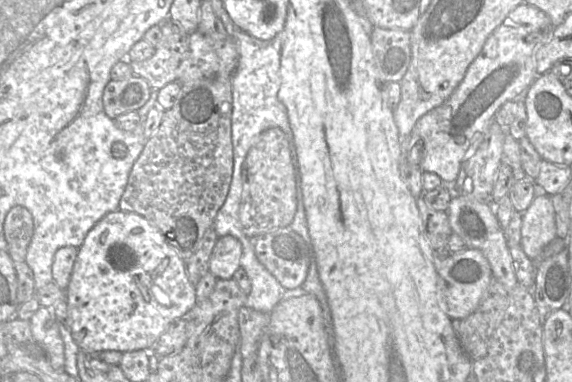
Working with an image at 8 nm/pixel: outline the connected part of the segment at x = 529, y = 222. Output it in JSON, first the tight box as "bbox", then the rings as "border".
{"bbox":[520,191,556,260],"border":[[[539,191],[530,206],[522,213],[520,245],[531,260],[539,259],[544,248],[556,237],[551,196]]]}

